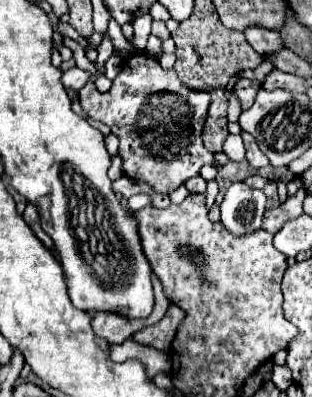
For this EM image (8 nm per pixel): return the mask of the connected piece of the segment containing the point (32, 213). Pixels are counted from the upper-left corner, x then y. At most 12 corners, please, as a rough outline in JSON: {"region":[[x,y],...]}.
{"region":[[27,203],[23,219],[43,245],[53,249],[51,237],[41,229],[35,205]]}

